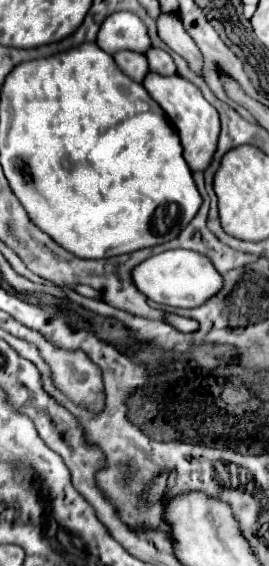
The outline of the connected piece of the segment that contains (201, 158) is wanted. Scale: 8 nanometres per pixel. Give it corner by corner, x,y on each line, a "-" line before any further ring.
150,72
144,78
144,88
162,106
168,120
176,128
184,148
184,160
188,162
190,170
204,172
212,162
218,144
218,134
220,134
220,120
216,108
202,96
202,92
192,82
188,82
182,76
158,76

